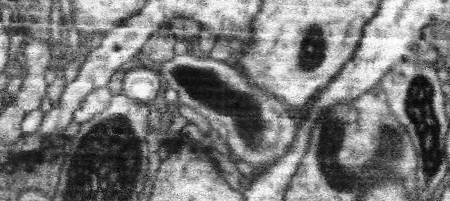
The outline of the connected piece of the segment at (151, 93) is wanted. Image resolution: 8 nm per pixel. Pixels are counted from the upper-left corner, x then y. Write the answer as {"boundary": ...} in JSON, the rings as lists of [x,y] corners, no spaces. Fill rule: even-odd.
{"boundary":[[[133,68],[125,73],[122,93],[137,102],[152,103],[163,84],[163,77],[157,70]]]}

